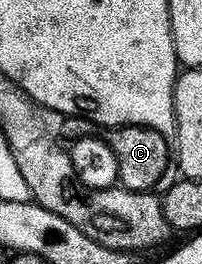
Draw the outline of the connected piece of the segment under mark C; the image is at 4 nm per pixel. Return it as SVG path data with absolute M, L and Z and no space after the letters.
M84 116L63 117L58 124L61 141L71 144L84 136L98 136L109 144L116 156L119 185L131 192L151 191L163 178L169 162L172 162L172 148L169 139L153 128L140 125L111 125L101 128Z

